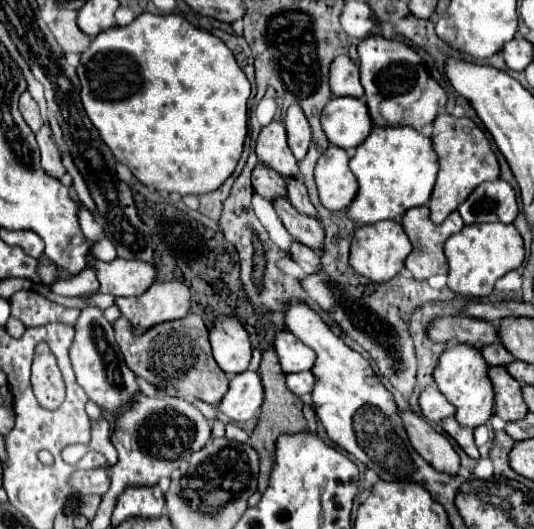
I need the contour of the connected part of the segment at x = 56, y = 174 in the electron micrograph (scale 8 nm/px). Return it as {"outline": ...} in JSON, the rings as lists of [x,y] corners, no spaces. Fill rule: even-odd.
{"outline":[[[47,124],[37,132],[37,142],[39,142],[39,150],[41,150],[41,166],[43,166],[43,170],[49,176],[61,180],[67,170],[61,164],[61,154],[57,150],[55,142],[51,140],[51,130],[49,130]]]}

